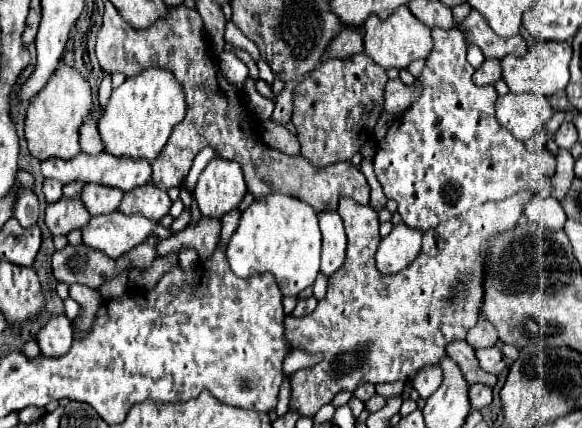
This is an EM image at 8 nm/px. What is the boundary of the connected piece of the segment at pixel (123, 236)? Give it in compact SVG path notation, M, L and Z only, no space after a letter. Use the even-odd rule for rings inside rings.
M119 210L113 214L103 214L91 218L81 230L83 244L91 250L99 250L109 258L117 260L127 254L131 248L143 244L147 238L157 236L165 239L172 235L169 228L153 222L145 216L125 216Z

